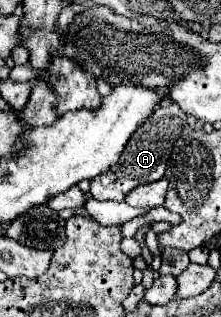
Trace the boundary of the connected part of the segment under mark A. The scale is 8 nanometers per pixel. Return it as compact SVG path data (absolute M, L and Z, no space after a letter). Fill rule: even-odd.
M162 101L152 111L152 115L132 133L124 151L120 153L118 163L90 181L92 197L98 201L124 201L124 197L140 183L160 181L166 171L170 149L174 141L180 137L184 125L186 125L186 115L182 113L182 109L178 109L178 105L174 105L172 101Z

